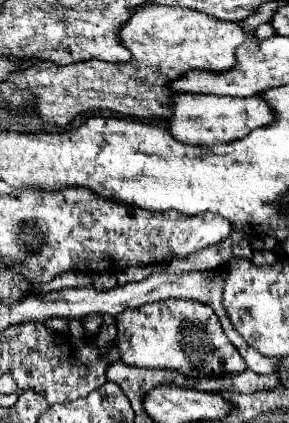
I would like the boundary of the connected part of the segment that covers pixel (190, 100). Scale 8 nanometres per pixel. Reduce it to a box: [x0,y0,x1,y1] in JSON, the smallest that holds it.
[167,94,273,146]

